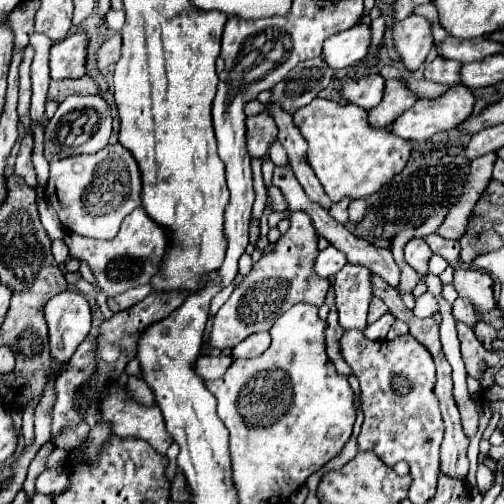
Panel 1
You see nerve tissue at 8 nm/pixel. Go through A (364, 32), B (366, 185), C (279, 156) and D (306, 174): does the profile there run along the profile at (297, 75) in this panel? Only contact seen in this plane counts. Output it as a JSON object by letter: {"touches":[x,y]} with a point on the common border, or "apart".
{"A":{"touches":[329,64]},"B":{"touches":[305,104]},"C":"apart","D":{"touches":[282,106]}}

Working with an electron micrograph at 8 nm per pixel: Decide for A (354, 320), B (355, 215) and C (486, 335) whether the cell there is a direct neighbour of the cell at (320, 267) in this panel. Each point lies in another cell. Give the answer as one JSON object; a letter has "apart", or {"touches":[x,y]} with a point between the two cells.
{"A":{"touches":[340,269]},"B":"apart","C":"apart"}

